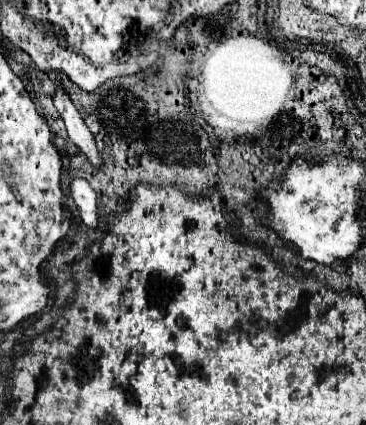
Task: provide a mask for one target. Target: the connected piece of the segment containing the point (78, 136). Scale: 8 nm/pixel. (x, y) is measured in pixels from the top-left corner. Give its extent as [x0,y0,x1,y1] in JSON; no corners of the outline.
[53,84,103,166]

